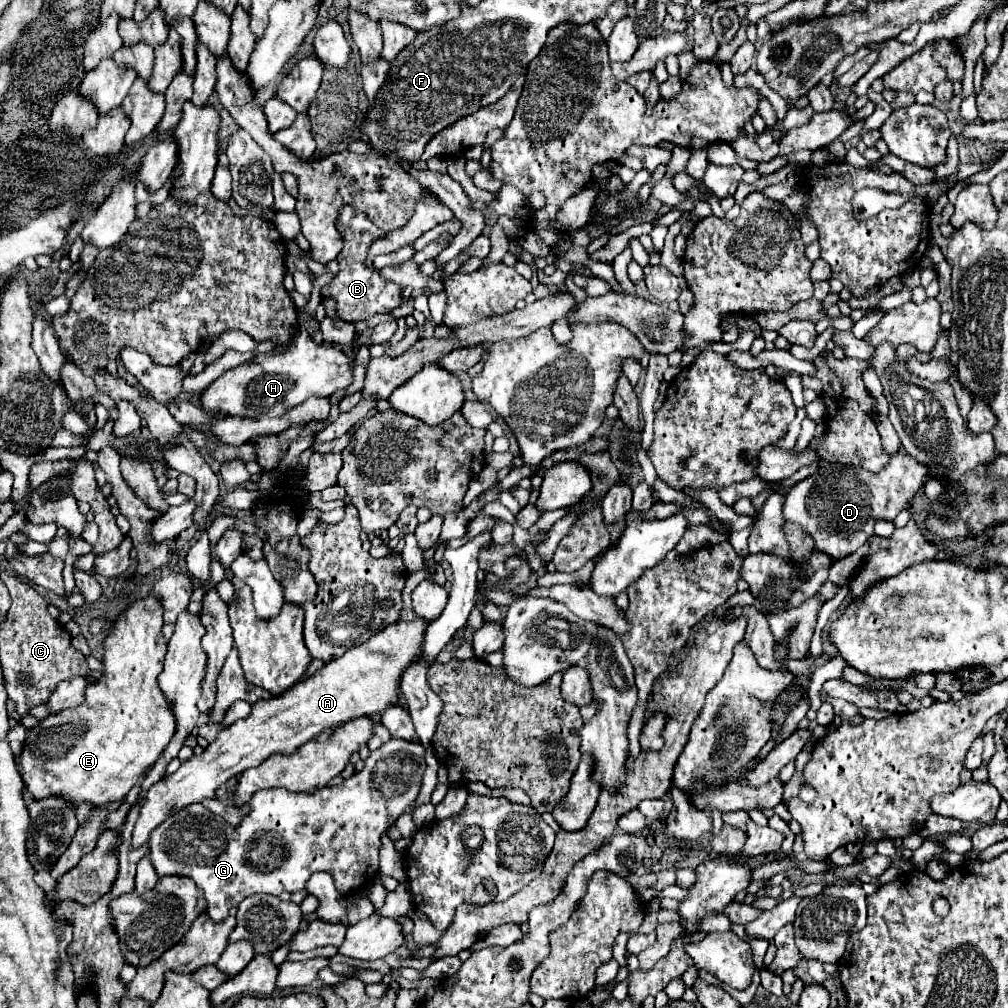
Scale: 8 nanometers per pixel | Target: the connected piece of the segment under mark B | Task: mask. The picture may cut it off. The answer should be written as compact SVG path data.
M342 207L338 217L338 229L344 237L344 249L340 251L340 271L332 279L328 287L322 287L324 297L334 297L338 303L338 317L344 321L366 321L378 313L390 313L392 309L400 307L400 293L402 287L396 283L388 283L380 279L376 269L366 269L364 259L368 255L368 247L374 239L382 237L382 231L376 229L376 225L362 213L352 207Z

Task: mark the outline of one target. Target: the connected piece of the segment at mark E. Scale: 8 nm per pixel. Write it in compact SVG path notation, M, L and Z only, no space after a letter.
M156 597L134 601L118 617L112 633L104 641L104 677L100 677L98 683L88 685L84 701L78 707L48 715L26 733L18 767L26 789L36 801L46 799L50 795L62 795L74 807L78 807L80 803L90 803L94 809L102 809L110 803L118 803L128 795L128 791L138 783L142 773L158 759L158 755L170 743L176 729L176 721L166 697L160 693L158 687L158 675L162 673L162 663L166 655L162 625L162 607Z

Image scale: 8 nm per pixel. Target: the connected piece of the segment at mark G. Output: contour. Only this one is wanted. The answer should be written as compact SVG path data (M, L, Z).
M390 739L380 749L370 753L360 773L354 773L340 785L326 785L312 793L292 793L284 787L256 791L248 803L250 813L244 815L240 825L230 825L220 815L216 823L216 815L210 809L194 803L170 815L150 833L150 861L158 877L192 877L194 883L204 891L204 897L208 901L206 913L210 915L210 919L214 919L214 923L226 919L230 909L238 907L242 899L254 893L280 895L304 889L306 879L310 879L312 871L328 871L334 877L336 889L346 895L354 887L360 887L364 881L372 883L378 871L380 835L390 825L394 825L394 821L410 803L416 801L422 787L424 769L424 747L420 743Z

